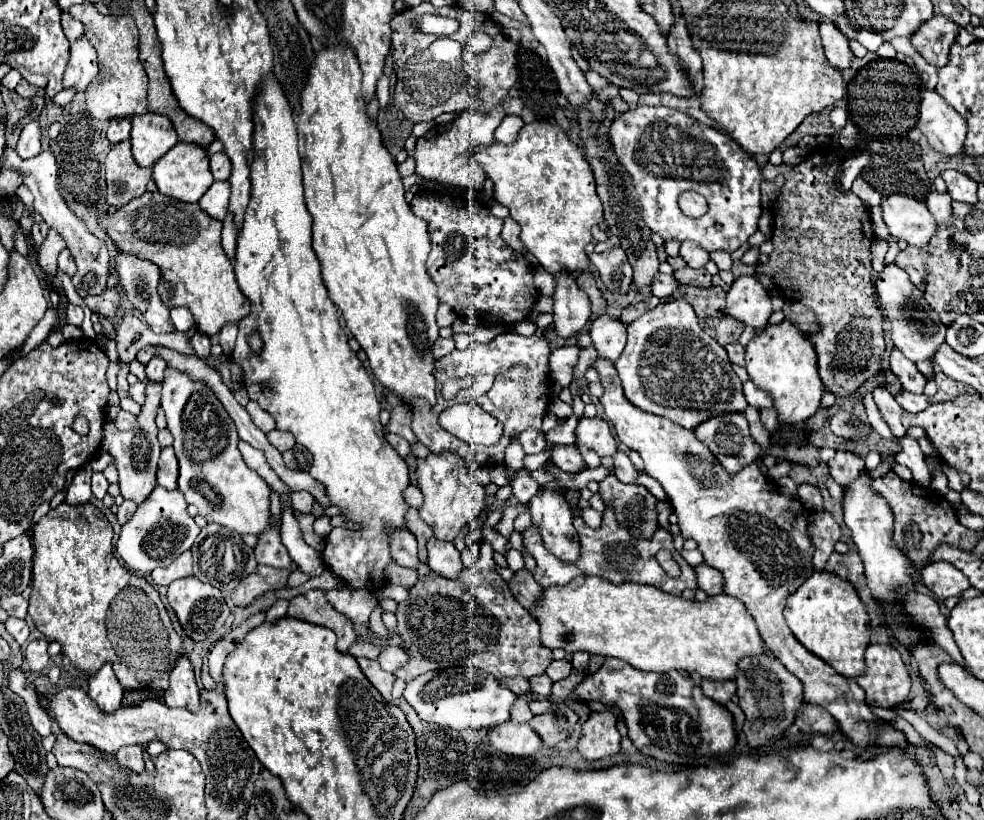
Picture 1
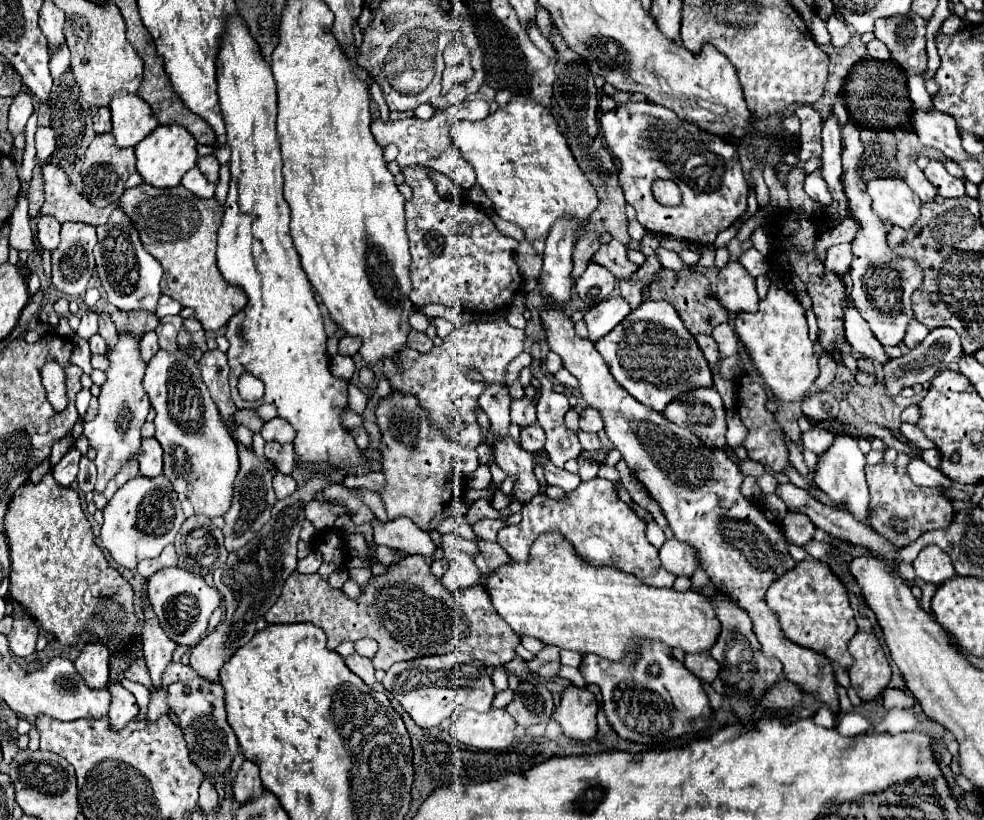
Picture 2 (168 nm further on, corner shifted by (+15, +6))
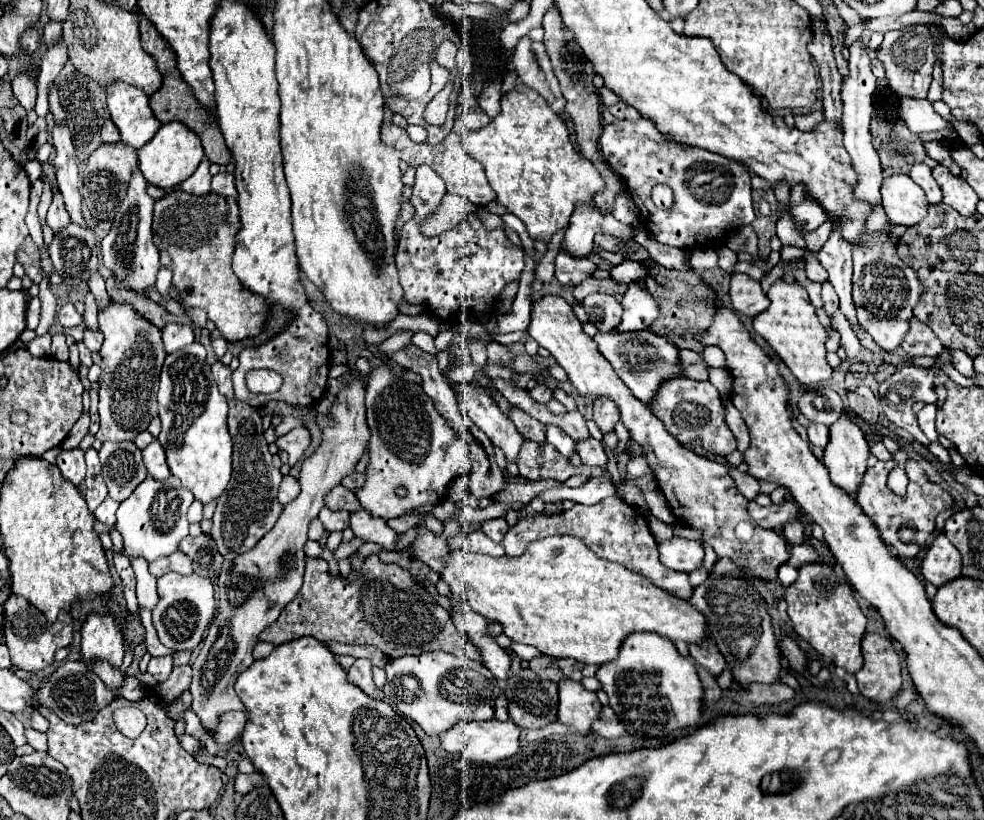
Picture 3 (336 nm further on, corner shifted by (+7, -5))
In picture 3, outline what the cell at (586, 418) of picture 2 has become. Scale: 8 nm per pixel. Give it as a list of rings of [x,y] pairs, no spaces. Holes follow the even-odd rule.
[[[599,399],[597,403],[593,403],[593,421],[597,423],[597,427],[601,429],[603,435],[611,433],[619,421],[617,407],[613,403],[609,403],[609,399]]]

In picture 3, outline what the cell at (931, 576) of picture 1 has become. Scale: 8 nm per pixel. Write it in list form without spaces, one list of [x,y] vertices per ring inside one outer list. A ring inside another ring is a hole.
[[[945,535],[935,537],[931,543],[927,555],[923,557],[921,573],[925,581],[933,583],[935,587],[941,587],[943,583],[953,581],[961,575],[961,555]]]

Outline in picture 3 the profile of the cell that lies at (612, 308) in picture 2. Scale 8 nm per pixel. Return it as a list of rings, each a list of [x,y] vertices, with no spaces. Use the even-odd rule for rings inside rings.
[[[637,283],[629,285],[629,291],[621,299],[623,317],[621,323],[613,329],[613,333],[627,333],[627,331],[641,331],[649,329],[651,321],[659,315],[659,307],[649,291]]]

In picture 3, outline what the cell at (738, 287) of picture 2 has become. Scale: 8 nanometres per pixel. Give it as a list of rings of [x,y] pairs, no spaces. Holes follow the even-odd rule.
[[[743,273],[731,275],[729,299],[731,299],[733,311],[743,313],[747,317],[755,317],[769,307],[769,299],[763,293],[759,281],[753,281],[749,275],[743,275]]]

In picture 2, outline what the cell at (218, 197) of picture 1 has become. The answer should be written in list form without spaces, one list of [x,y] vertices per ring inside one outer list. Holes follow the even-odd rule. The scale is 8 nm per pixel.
[[[197,166],[191,168],[191,170],[183,176],[181,184],[183,184],[187,190],[191,190],[193,194],[201,196],[201,198],[211,198],[211,196],[215,194],[215,186],[205,180],[205,176],[201,174],[201,170],[199,170]]]

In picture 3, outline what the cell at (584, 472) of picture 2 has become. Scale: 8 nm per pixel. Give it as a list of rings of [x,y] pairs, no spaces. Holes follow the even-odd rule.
[[[589,439],[587,443],[577,443],[577,451],[579,451],[581,461],[583,461],[587,467],[607,469],[607,461],[609,461],[609,457],[607,457],[607,453],[605,453],[601,441]]]

